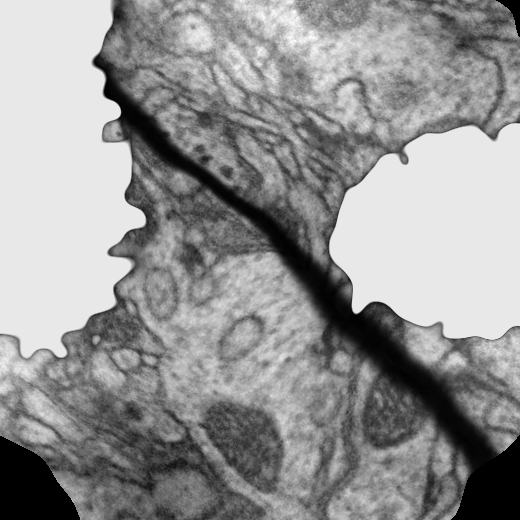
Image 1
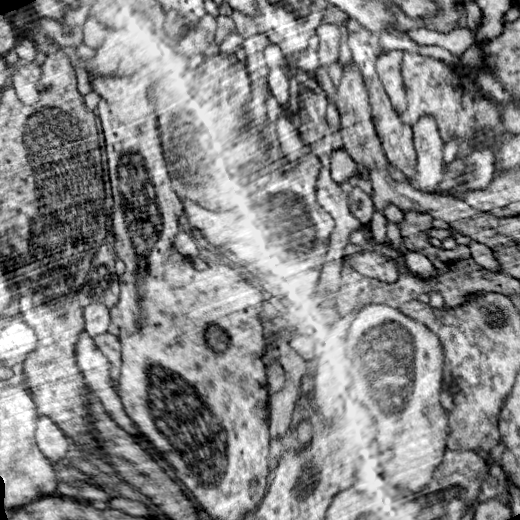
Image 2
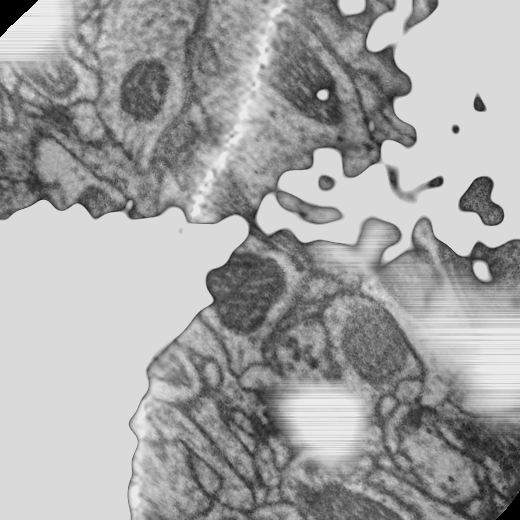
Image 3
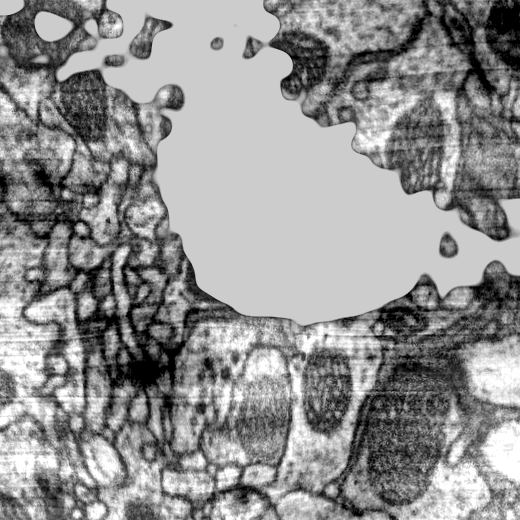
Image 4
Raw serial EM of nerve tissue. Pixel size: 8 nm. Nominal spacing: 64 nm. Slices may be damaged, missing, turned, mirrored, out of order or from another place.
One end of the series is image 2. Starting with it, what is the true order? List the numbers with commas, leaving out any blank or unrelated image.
2, 3, 4, 1

